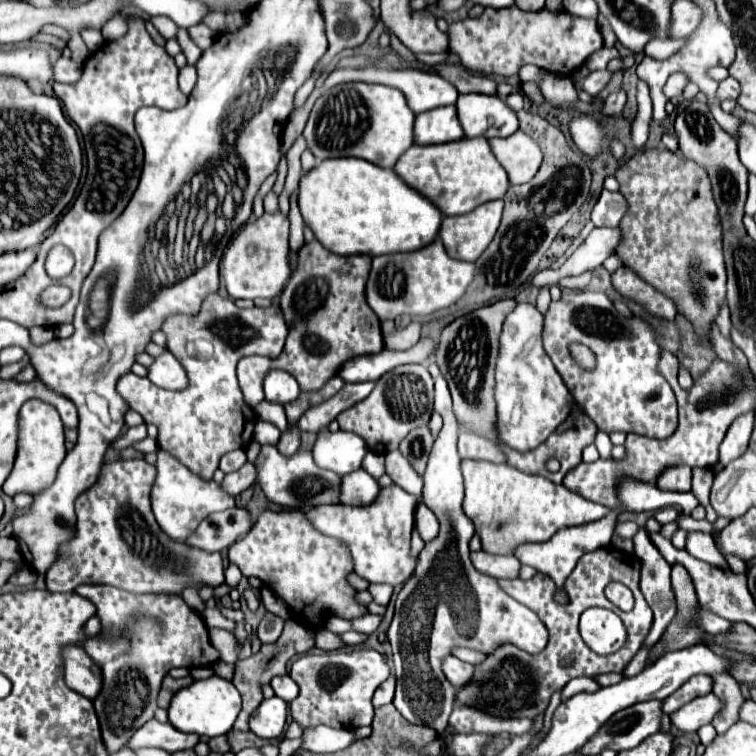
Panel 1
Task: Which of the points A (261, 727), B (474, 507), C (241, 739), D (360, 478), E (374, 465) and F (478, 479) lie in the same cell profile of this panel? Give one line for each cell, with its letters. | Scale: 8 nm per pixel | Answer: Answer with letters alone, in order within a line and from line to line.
A
B F
C
D
E

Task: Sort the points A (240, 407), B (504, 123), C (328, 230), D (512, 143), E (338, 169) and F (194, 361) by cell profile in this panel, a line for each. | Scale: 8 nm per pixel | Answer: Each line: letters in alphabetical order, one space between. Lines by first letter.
A F
B
C E
D

